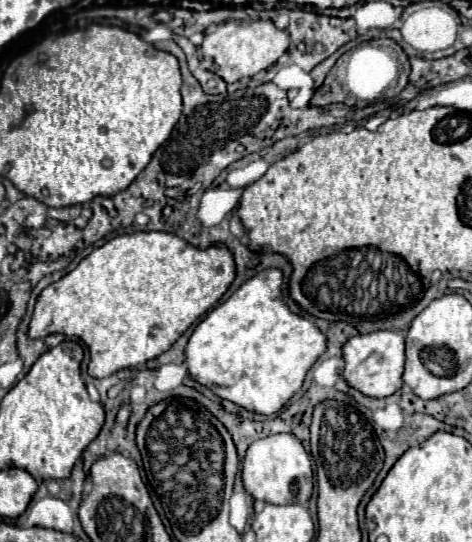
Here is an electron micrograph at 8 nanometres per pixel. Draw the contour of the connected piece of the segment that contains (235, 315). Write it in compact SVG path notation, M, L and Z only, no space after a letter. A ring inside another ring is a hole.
M265 269L257 273L195 327L185 349L185 365L195 381L207 385L221 399L229 399L263 415L277 413L301 389L311 365L327 351L325 333L309 319L293 313L283 301L281 289L283 273L279 269Z

